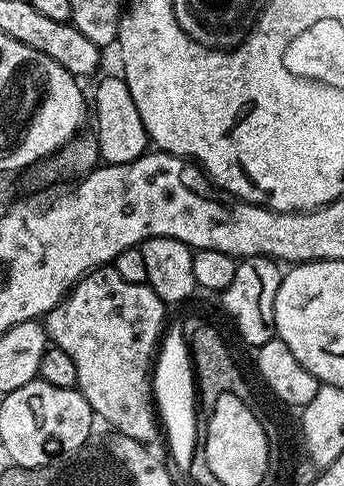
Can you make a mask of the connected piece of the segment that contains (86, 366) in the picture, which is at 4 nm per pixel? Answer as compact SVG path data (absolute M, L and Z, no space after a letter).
M114 266L97 267L80 279L78 283L72 287L69 294L63 296L62 302L57 304L53 310L45 316L45 330L47 338L52 344L61 349L65 349L65 353L69 353L69 357L73 357L73 365L77 365L77 390L83 394L85 401L89 401L91 410L95 412L100 420L104 419L118 434L132 438L133 441L144 443L146 445L153 444L155 438L160 438L161 427L157 422L157 408L153 402L153 360L157 355L157 348L161 343L161 336L164 334L163 327L163 310L165 304L162 299L157 297L157 293L147 283L130 283L125 281L125 277L121 277L121 273L115 271Z

